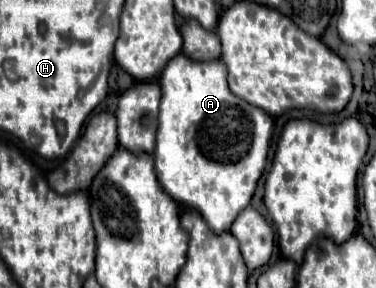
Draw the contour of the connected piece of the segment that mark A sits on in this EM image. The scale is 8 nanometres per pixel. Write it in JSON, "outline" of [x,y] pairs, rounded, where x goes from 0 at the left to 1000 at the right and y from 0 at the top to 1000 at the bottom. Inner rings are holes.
{"outline":[[[476,184],[434,240],[423,295],[434,330],[418,510],[407,531],[418,628],[455,691],[465,691],[492,726],[524,733],[572,816],[598,809],[614,795],[614,774],[630,760],[630,747],[668,705],[684,628],[705,594],[726,413],[694,378],[678,378],[657,351],[625,337],[604,309],[604,233],[588,212],[524,219]]]}

